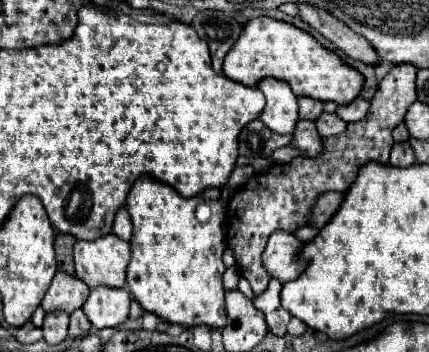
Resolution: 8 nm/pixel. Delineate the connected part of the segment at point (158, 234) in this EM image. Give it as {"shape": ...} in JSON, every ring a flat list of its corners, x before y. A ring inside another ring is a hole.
{"shape":[[139,178,127,198,127,210,133,222,131,262,127,266,127,286,133,298,147,312,159,314,165,322,185,328,205,324,223,328,227,324,223,282,225,264,221,260,227,244,223,232,223,200,209,200,211,218,199,222,195,208,205,202,203,196,183,198,171,186,155,178]]}

